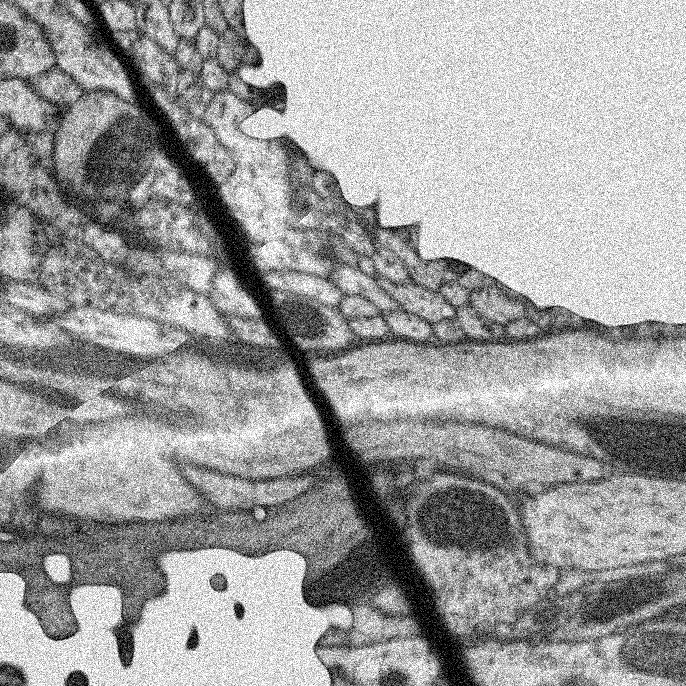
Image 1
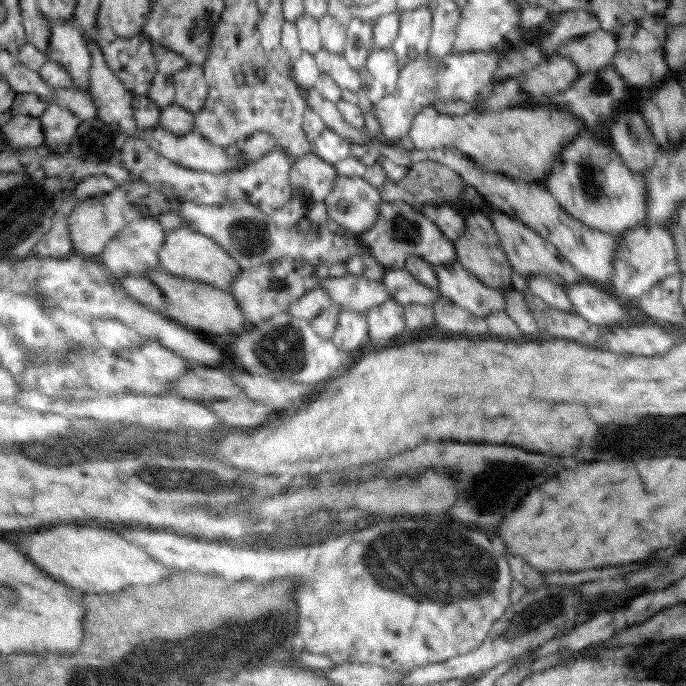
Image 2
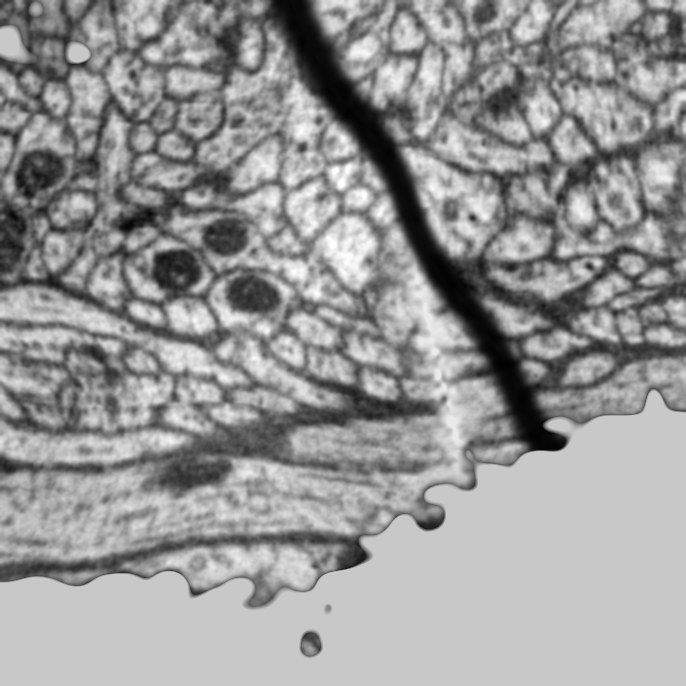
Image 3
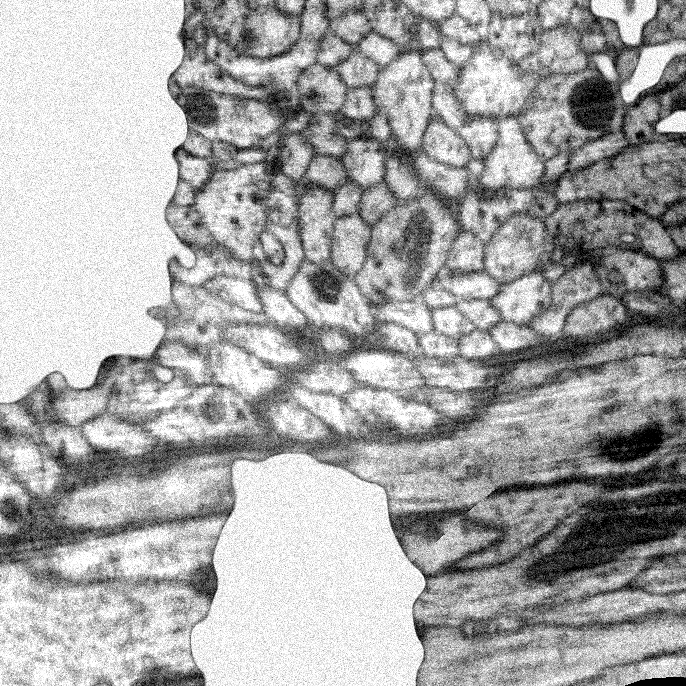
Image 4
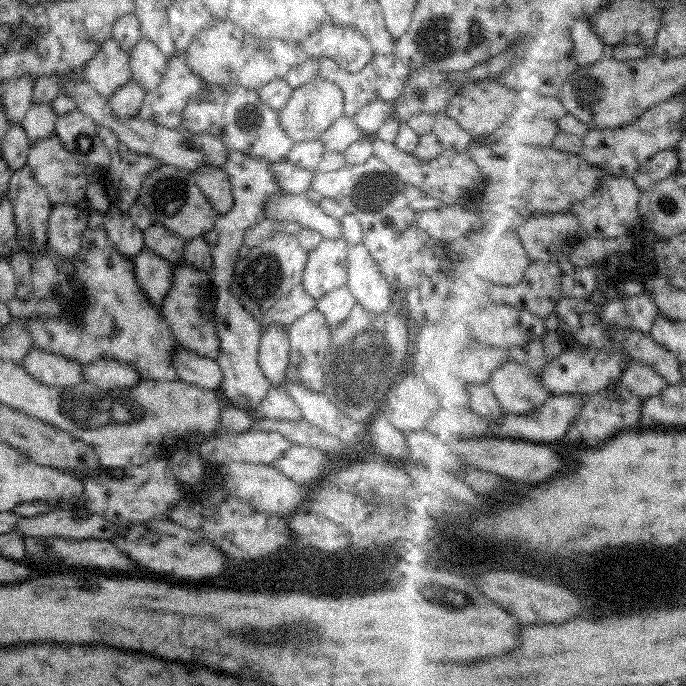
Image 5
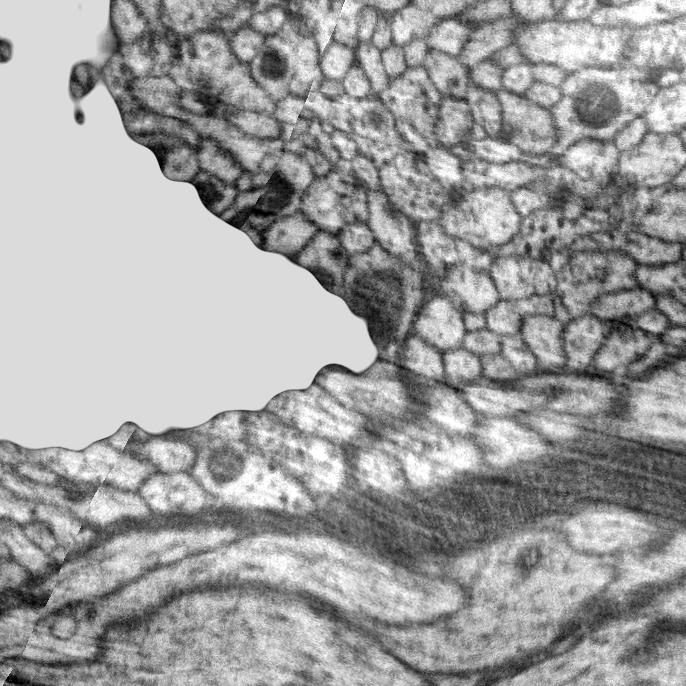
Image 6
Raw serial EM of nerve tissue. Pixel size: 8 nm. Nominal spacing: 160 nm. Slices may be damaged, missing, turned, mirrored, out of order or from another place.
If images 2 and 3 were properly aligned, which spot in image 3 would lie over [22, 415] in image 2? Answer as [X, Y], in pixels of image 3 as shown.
[50, 427]

